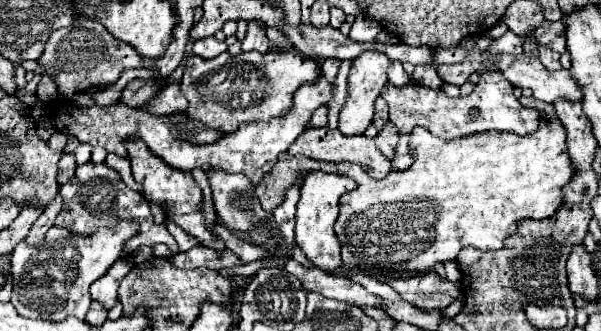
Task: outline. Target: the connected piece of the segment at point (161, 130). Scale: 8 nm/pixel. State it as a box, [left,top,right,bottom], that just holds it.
[55,77,331,185]

